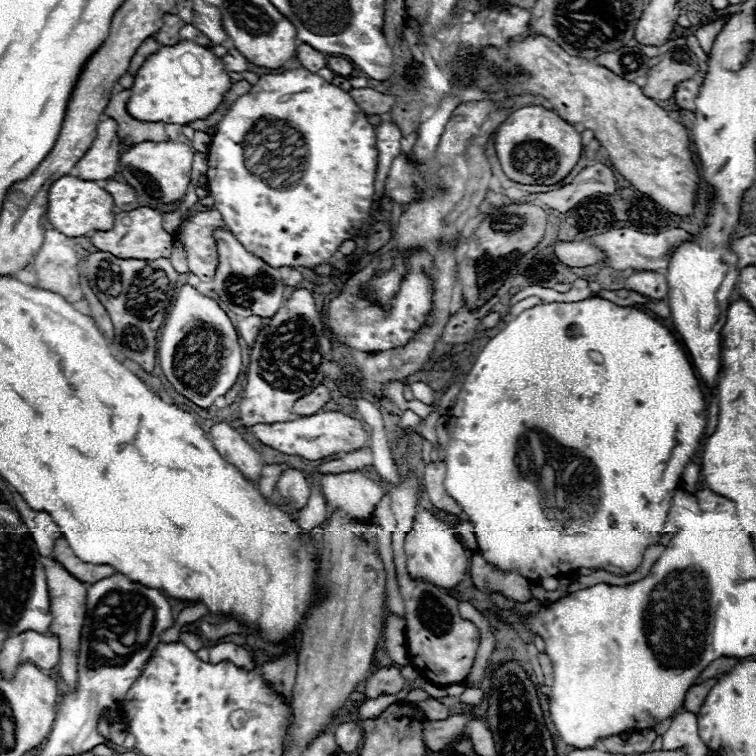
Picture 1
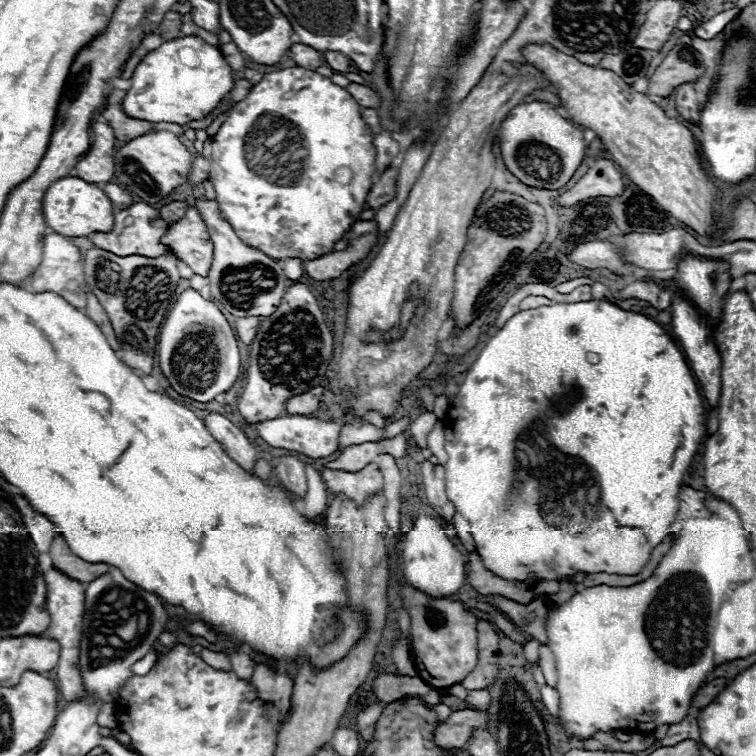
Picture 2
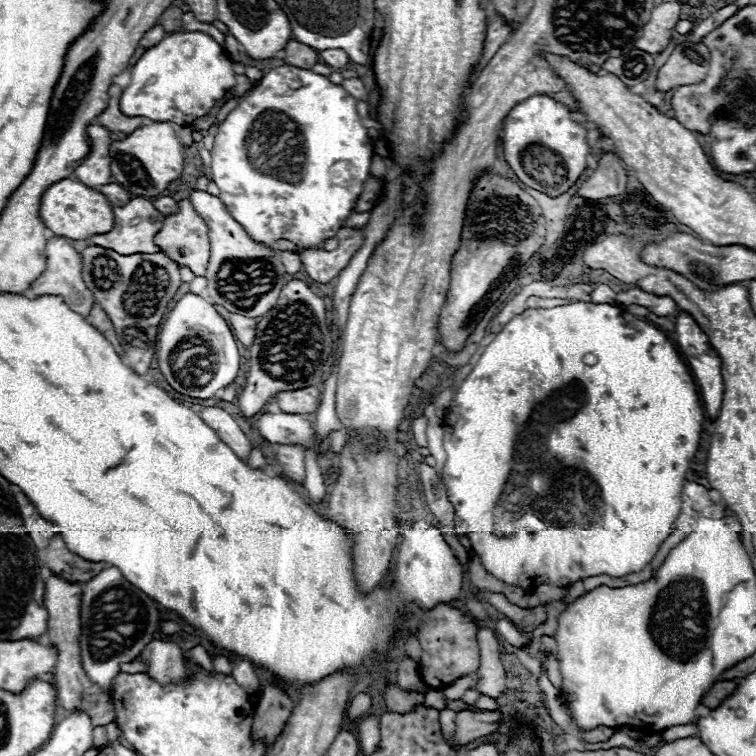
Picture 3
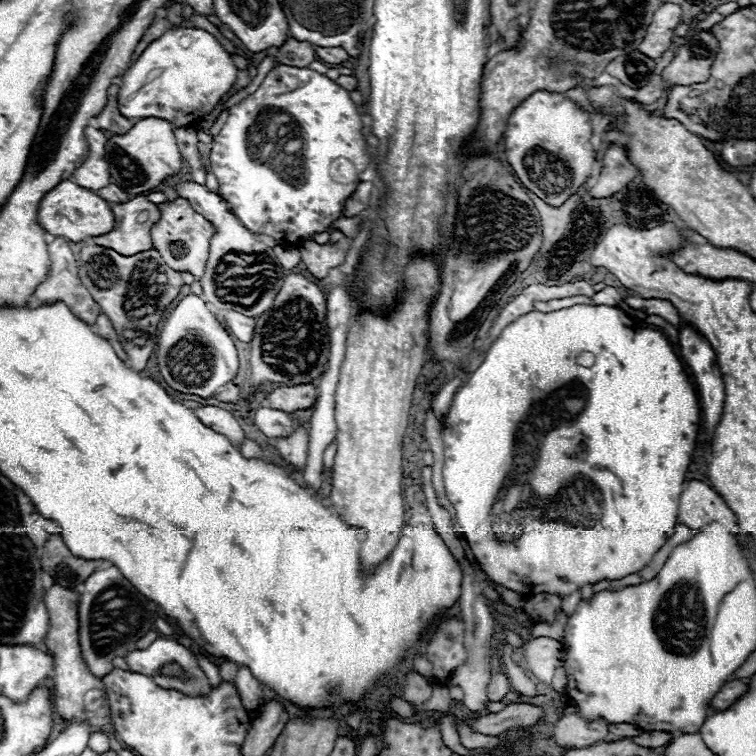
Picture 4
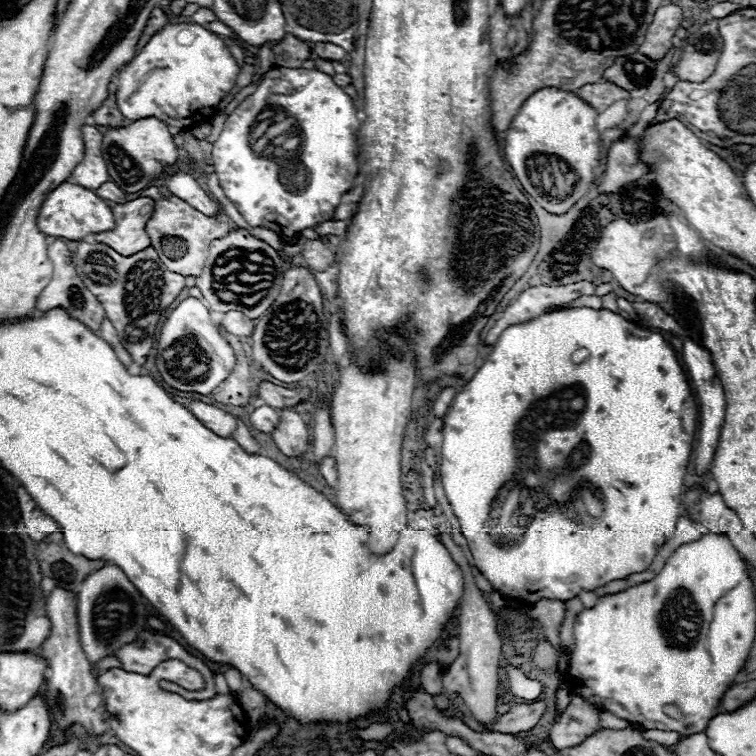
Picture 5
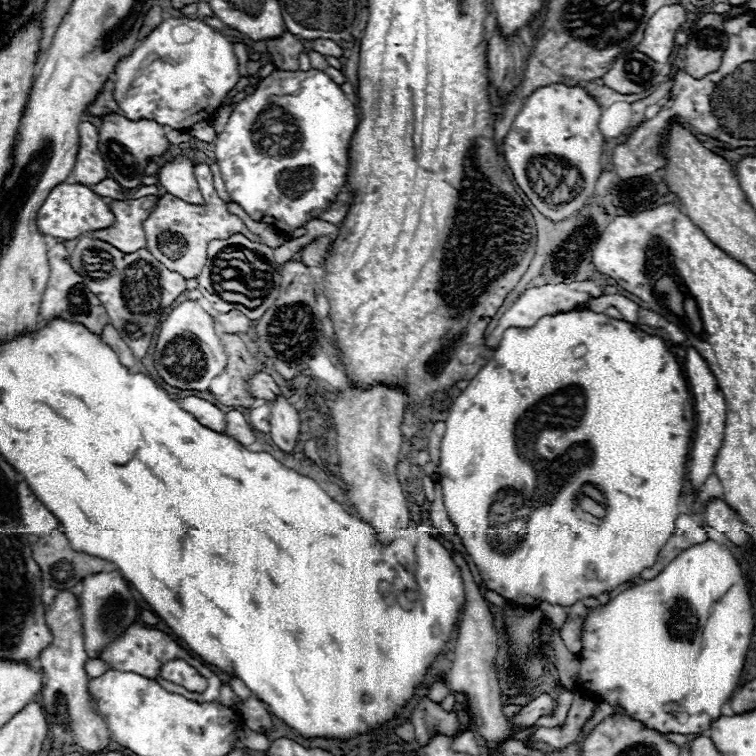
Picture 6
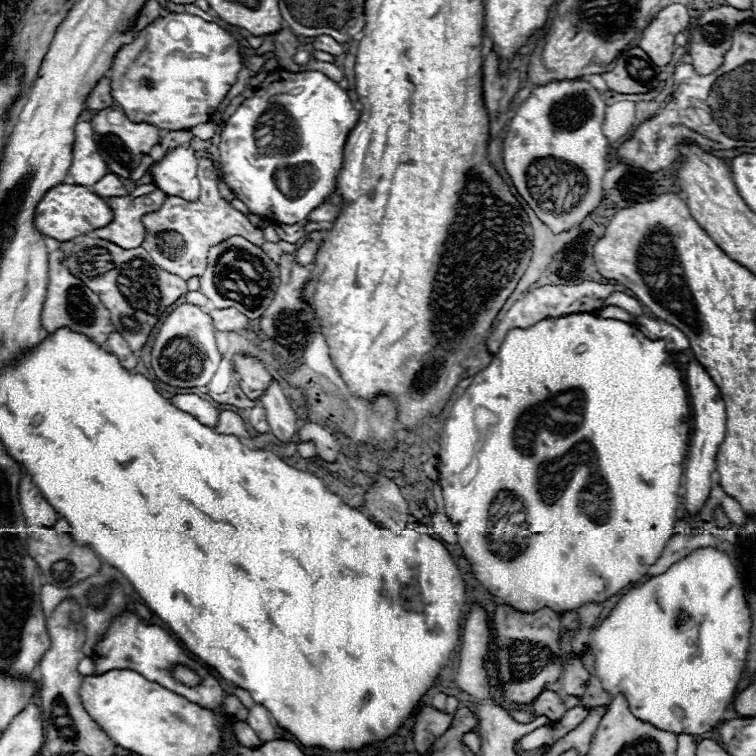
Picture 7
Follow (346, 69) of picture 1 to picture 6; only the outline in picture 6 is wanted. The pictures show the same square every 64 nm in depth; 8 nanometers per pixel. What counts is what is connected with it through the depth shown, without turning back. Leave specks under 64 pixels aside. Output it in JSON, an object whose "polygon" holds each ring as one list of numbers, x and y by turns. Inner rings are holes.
{"polygon":[[318,38,312,42,312,48,316,52,320,52,322,56,334,56,334,58,342,58,344,56,344,48,340,48,336,42,332,40,324,40,324,38]]}

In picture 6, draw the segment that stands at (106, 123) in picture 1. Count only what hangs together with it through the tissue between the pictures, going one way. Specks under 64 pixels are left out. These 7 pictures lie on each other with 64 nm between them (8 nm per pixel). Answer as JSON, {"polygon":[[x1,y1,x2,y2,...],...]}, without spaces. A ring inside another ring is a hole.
{"polygon":[[82,122,78,130,80,130,78,160,66,182,84,184,84,186,100,184,108,176,108,172,106,172,106,164,98,150,98,138,100,138,98,130,90,122]]}

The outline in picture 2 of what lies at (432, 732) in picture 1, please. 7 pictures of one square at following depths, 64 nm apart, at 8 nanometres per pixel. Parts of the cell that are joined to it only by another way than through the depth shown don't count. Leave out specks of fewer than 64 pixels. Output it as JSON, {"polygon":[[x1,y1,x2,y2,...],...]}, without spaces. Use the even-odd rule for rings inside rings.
{"polygon":[[478,710,452,712,446,722,440,722,434,730,434,744,438,748,464,748,472,728,486,728,488,714]]}

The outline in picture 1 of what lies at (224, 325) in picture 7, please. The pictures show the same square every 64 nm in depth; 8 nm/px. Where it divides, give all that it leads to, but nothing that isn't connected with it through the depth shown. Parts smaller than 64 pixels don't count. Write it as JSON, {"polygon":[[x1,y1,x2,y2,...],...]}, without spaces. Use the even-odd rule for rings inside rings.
{"polygon":[[248,316,248,318,240,318,236,324,236,332,238,336,246,342,246,344,254,344,256,336,260,334,260,330,264,328,264,320,260,316]]}

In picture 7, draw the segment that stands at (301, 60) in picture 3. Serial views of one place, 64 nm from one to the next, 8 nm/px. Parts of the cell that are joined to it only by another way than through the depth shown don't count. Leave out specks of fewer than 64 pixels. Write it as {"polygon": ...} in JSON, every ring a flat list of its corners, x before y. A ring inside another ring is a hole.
{"polygon":[[282,28,276,34,264,36,264,44,256,50,258,54,264,52,272,52,278,58,278,68,280,70,288,70,288,72,296,72,300,66,294,62,294,54,298,52,300,42,296,38,296,34,290,28]]}

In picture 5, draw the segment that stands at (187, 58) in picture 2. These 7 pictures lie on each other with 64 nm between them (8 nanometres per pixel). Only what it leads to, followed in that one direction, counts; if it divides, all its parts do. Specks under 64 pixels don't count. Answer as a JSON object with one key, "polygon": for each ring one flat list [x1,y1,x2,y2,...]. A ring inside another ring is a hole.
{"polygon":[[166,24,166,28,154,34,130,64,142,64,150,70,140,86,126,100,118,102,120,112,128,120,154,116,176,128,186,128,194,122,212,118,218,102,236,84,240,70,220,36,200,24]]}

